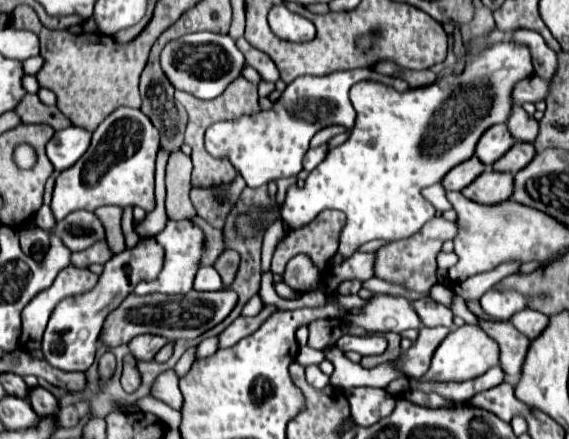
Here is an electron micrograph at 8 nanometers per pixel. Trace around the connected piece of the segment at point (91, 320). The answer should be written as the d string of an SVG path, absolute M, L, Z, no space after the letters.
M148 238L132 250L124 250L124 252L112 256L104 264L104 272L100 276L98 284L90 292L72 296L72 298L64 298L52 312L52 318L44 332L44 340L42 340L44 360L50 366L60 368L62 372L86 372L94 362L98 334L102 330L104 318L112 310L116 310L116 306L120 306L120 302L128 294L132 294L132 290L138 282L152 280L158 276L158 272L162 268L162 256L164 256L164 250L154 242L154 238Z

